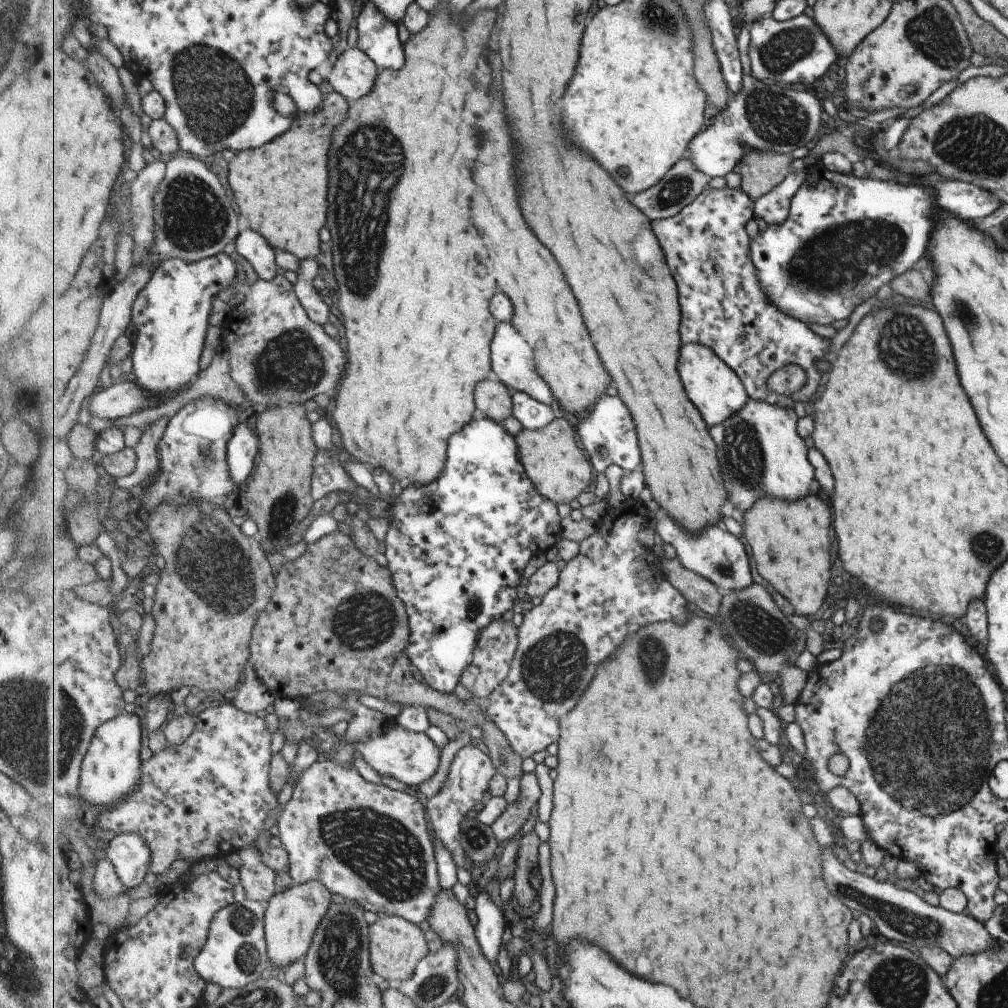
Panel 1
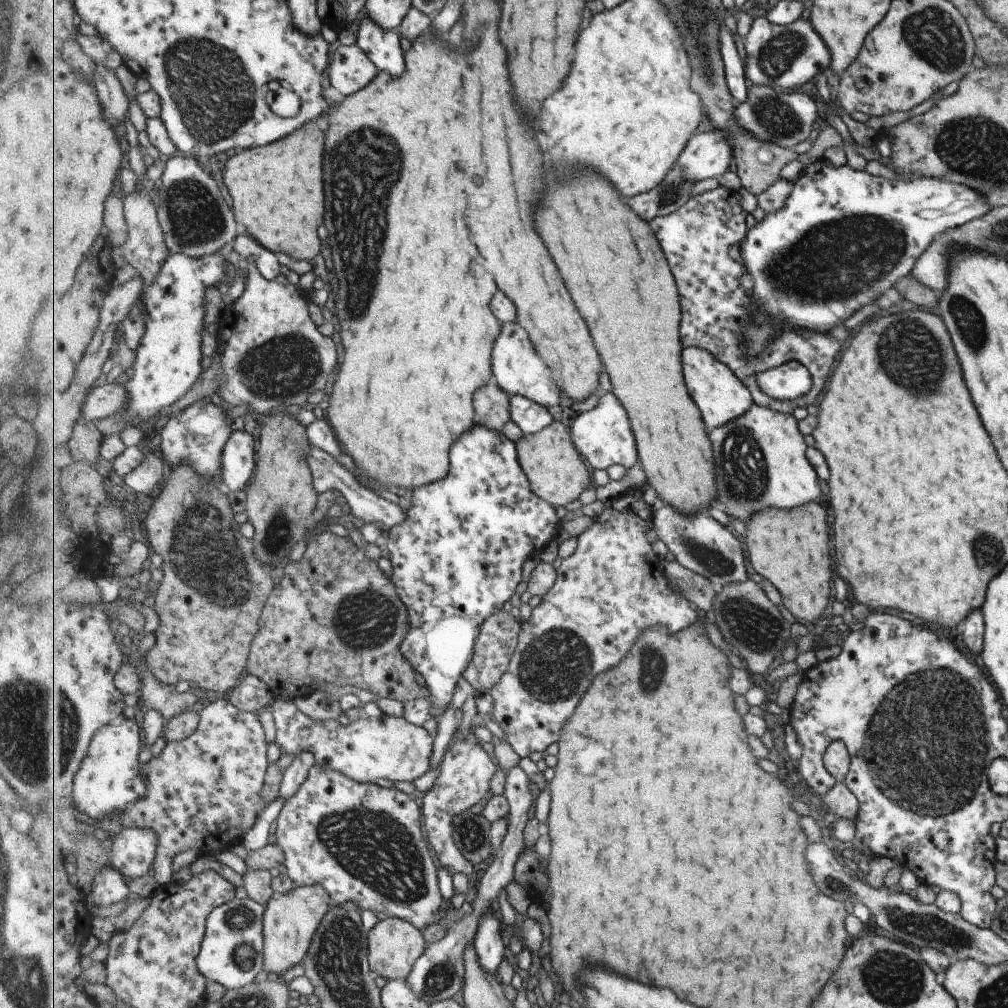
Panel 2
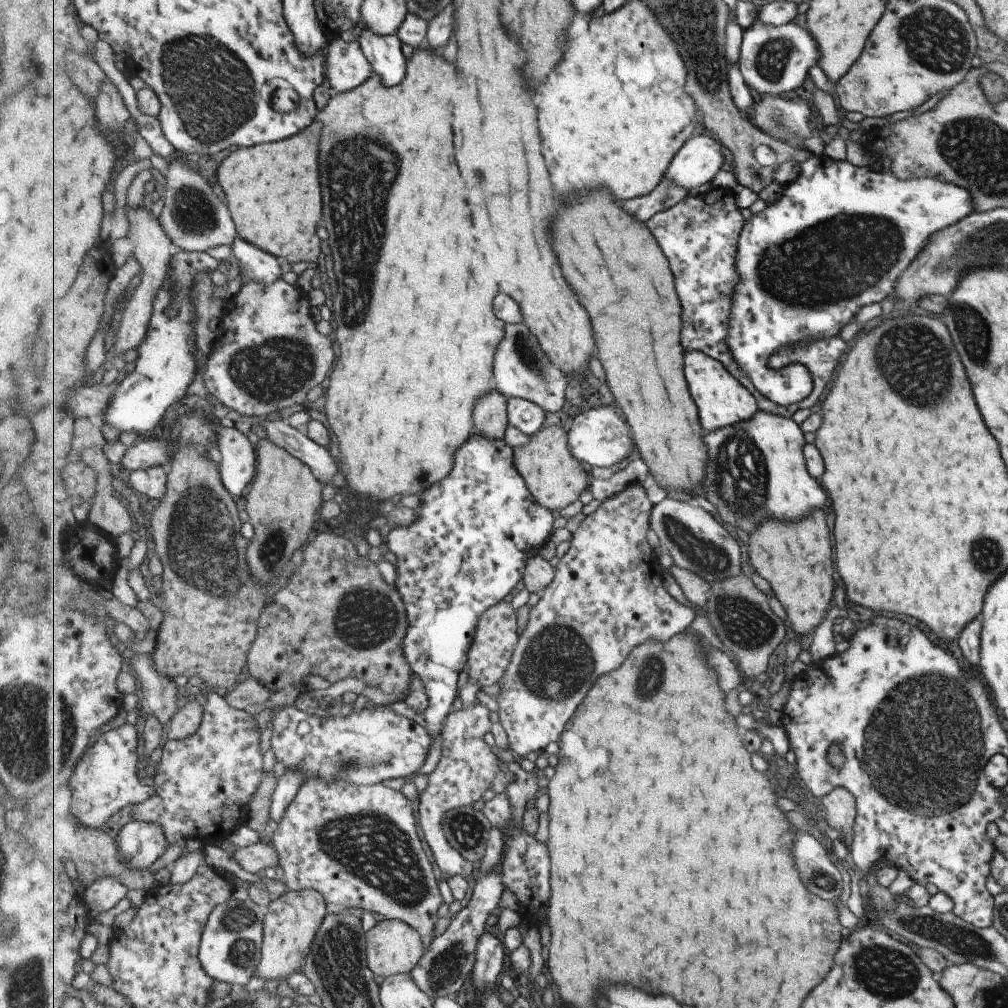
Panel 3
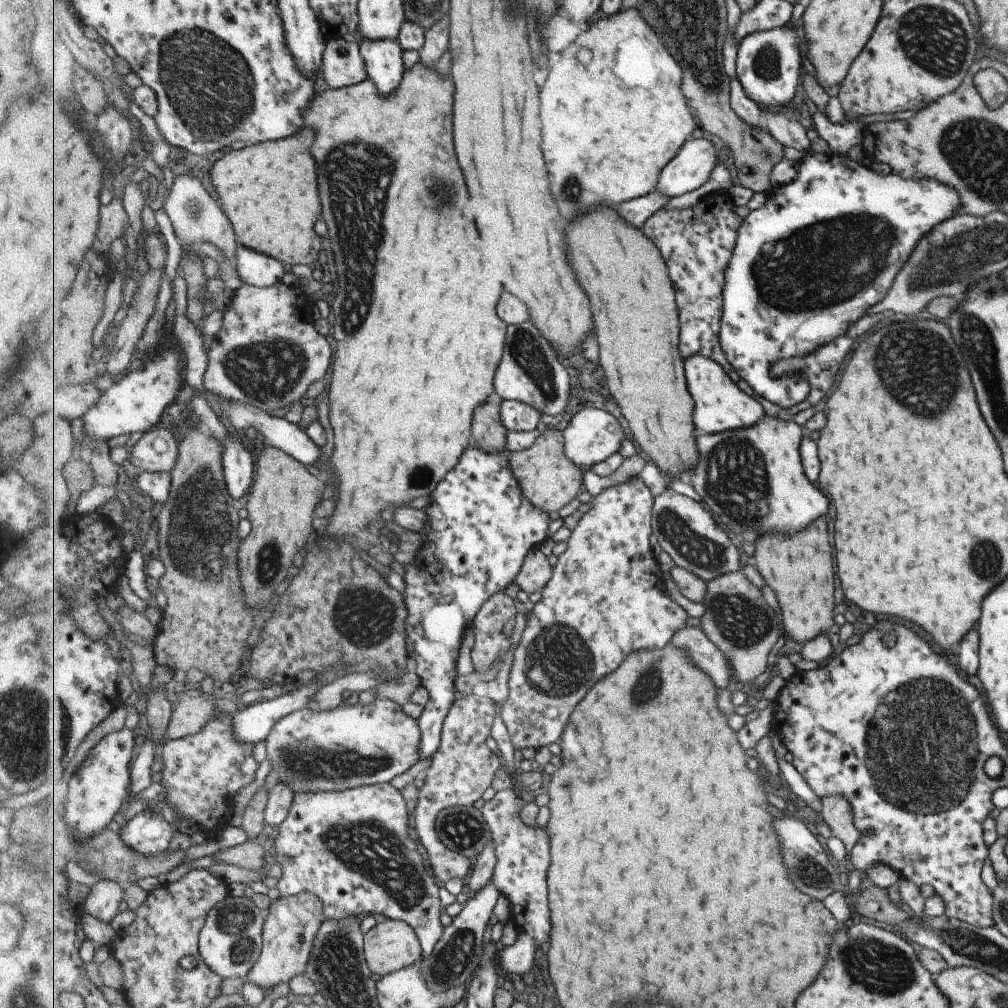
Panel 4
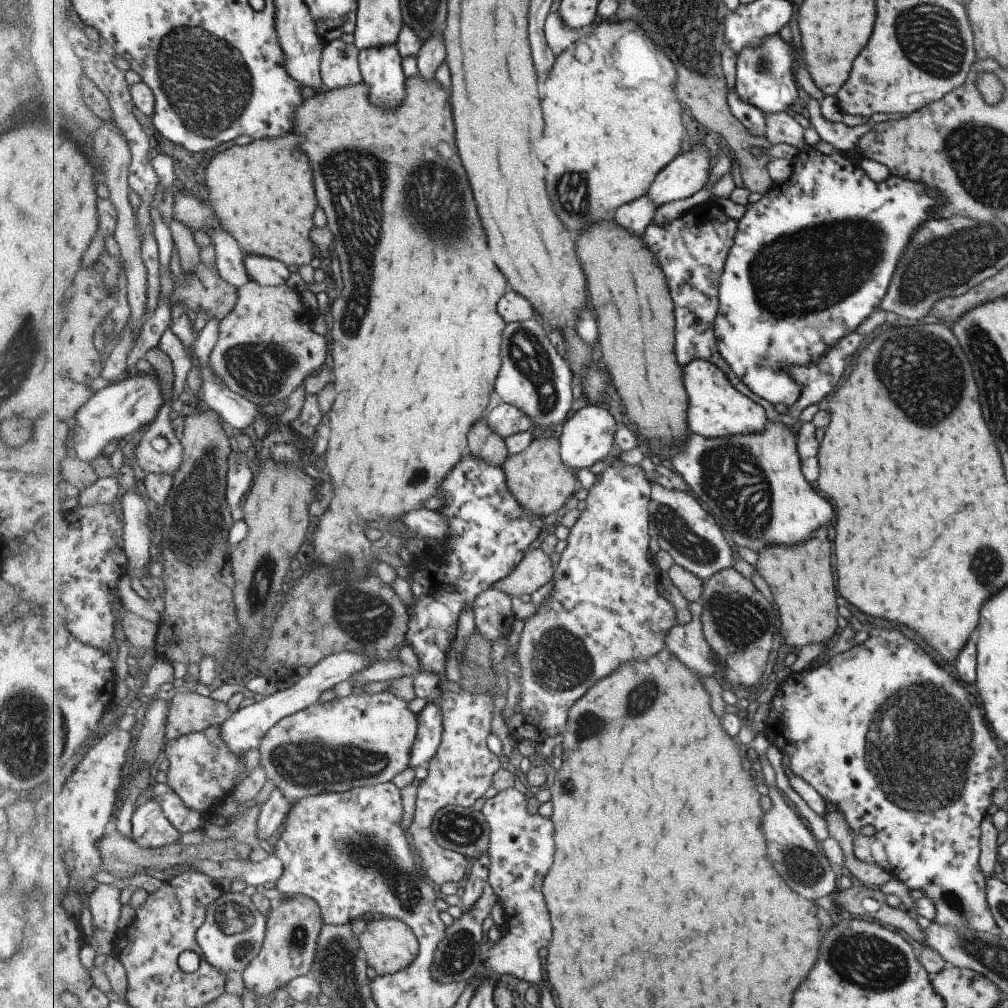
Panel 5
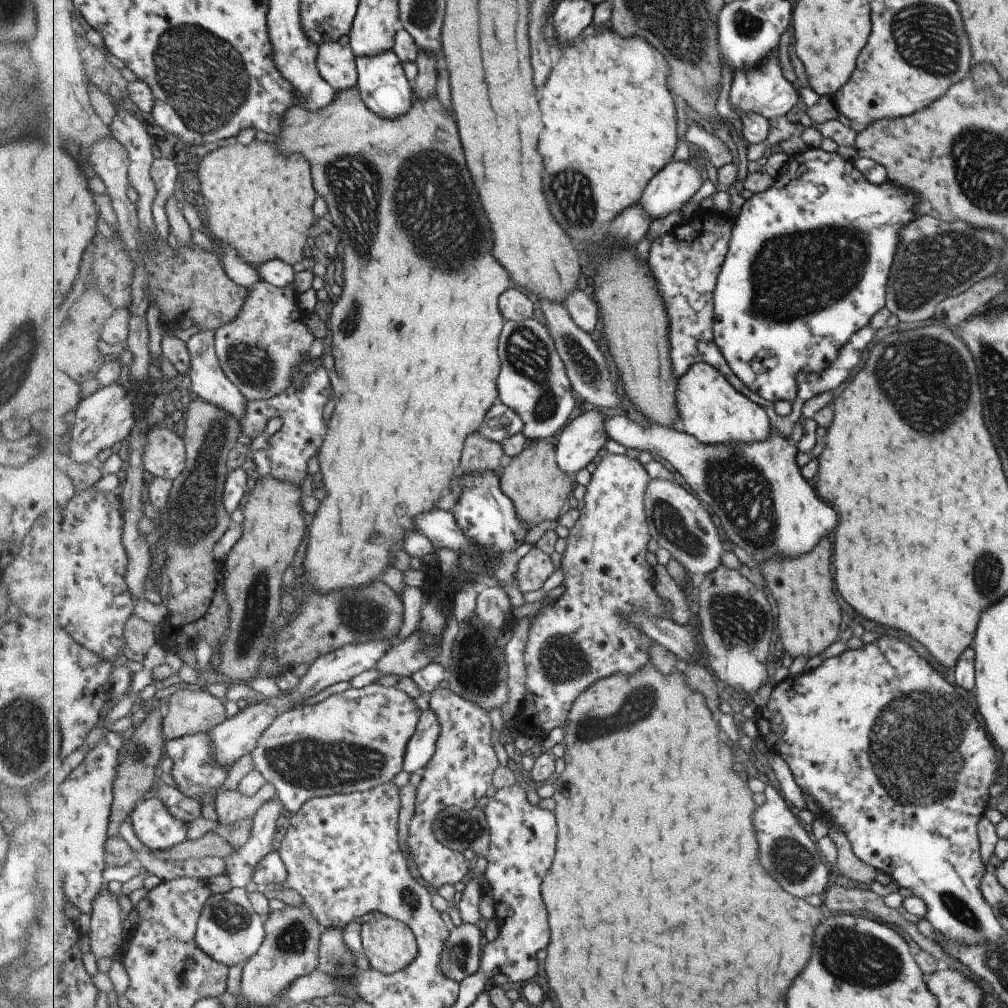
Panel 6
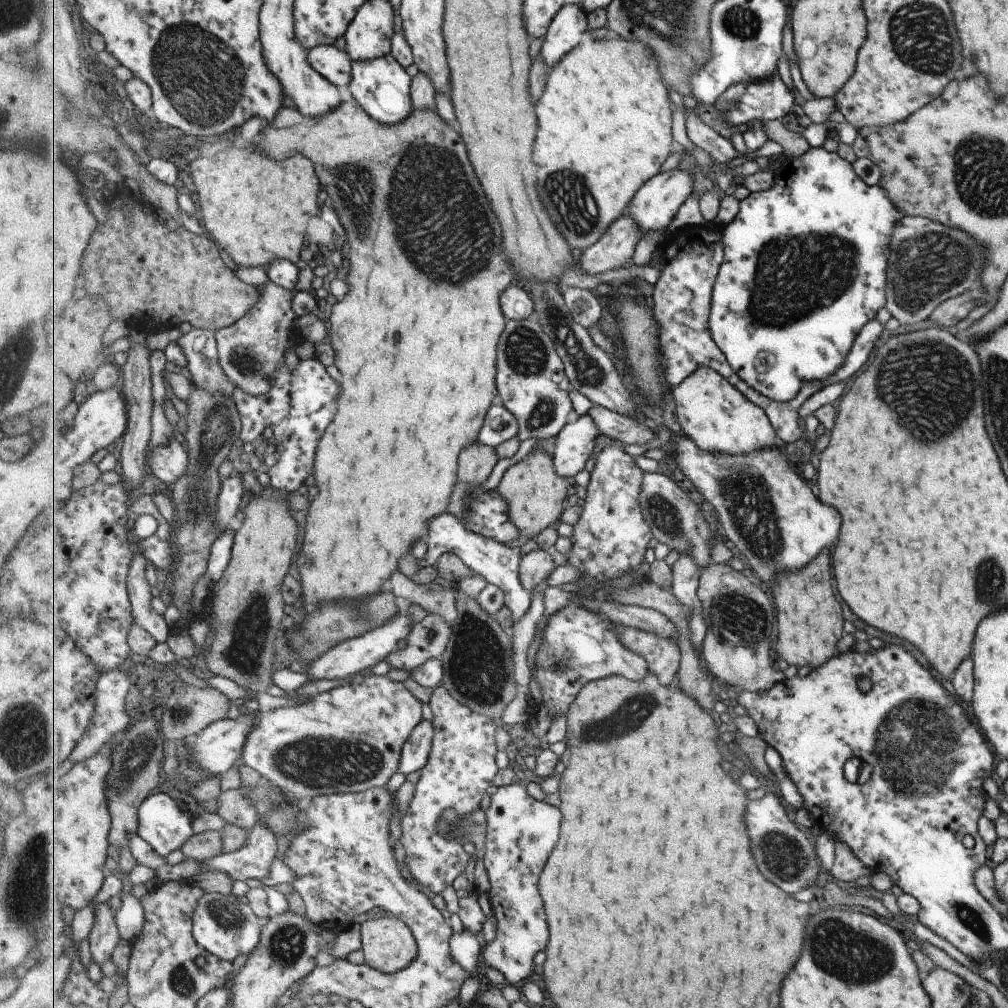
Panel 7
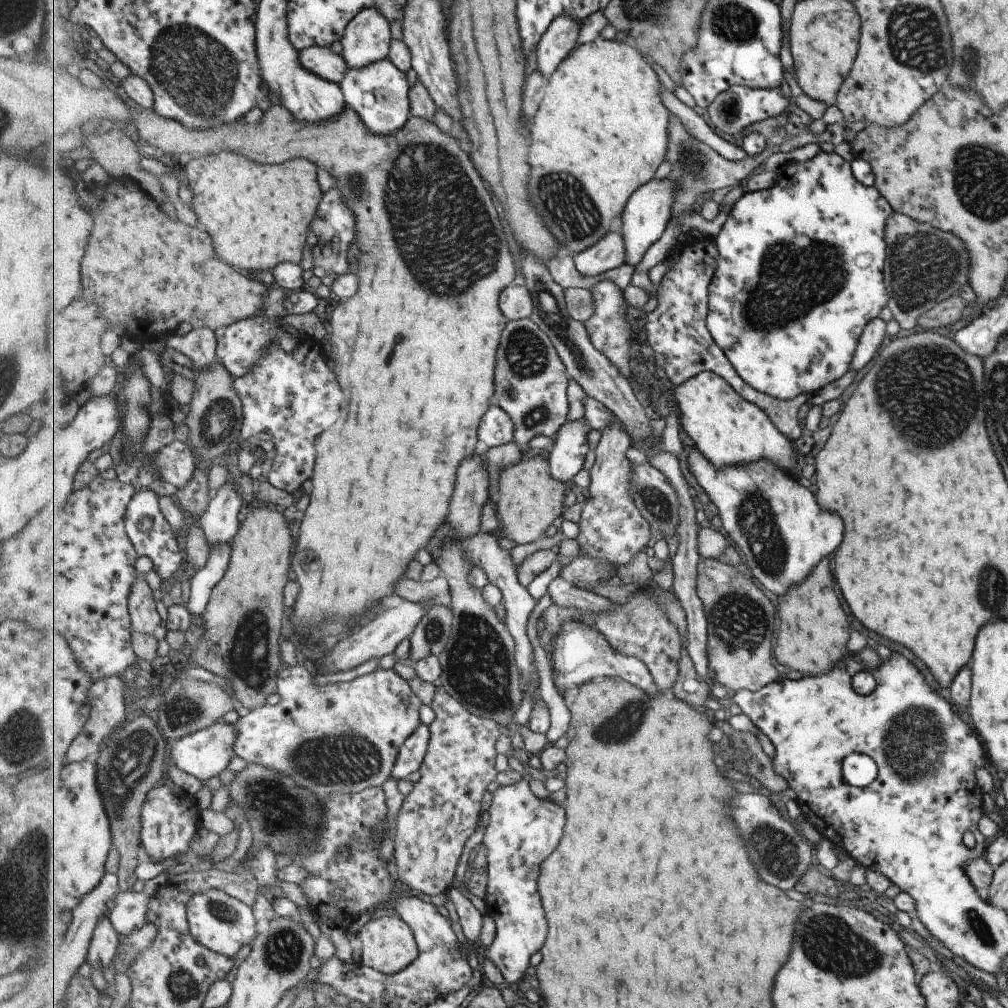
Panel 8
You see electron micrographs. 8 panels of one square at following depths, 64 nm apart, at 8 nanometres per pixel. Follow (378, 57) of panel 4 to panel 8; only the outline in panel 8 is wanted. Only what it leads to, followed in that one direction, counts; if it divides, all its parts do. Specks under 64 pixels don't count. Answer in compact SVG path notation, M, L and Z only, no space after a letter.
M390 57L365 68L350 68L346 80L340 86L346 98L346 104L359 114L359 118L363 118L363 122L367 122L367 128L373 134L383 134L383 136L395 134L397 130L406 126L412 116L411 87L407 84L407 74L395 66L395 62L391 62Z

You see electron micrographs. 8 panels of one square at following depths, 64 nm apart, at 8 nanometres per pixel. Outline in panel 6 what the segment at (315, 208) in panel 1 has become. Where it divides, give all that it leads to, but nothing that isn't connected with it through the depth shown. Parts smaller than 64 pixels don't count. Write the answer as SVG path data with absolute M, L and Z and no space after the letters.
M265 137L265 140L257 140L257 142L251 141L249 145L243 145L239 142L234 143L232 145L227 145L224 147L221 147L220 149L216 149L214 151L211 151L208 155L205 155L201 162L198 164L198 180L200 181L200 188L202 189L202 196L201 196L201 203L202 203L202 212L205 214L204 222L207 225L207 231L211 231L212 234L215 234L214 236L216 239L221 242L225 242L225 244L229 244L229 246L233 246L237 252L239 252L239 256L243 258L247 264L251 264L251 266L261 266L263 262L267 262L273 259L281 259L285 262L288 262L289 264L297 264L297 262L301 262L305 256L303 256L303 250L306 250L306 253L308 252L307 249L305 249L305 246L307 246L307 234L309 234L309 228L311 228L311 224L313 224L313 220L315 220L315 210L313 210L313 206L315 206L315 198L317 198L317 192L315 192L315 184L313 184L313 176L311 176L311 164L307 162L305 159L305 156L303 154L293 154L293 156L283 156L283 150L279 150L279 146L277 146L277 142L273 141L272 138Z

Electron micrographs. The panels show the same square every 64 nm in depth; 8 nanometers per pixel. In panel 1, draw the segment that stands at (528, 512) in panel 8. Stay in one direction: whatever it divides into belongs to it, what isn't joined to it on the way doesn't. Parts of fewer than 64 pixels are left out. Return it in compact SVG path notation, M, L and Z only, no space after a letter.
M560 414L545 428L524 428L521 434L517 434L516 441L527 474L530 474L535 487L538 487L545 498L559 504L569 504L592 488L595 470L590 456L582 446L577 430L571 428L571 424Z

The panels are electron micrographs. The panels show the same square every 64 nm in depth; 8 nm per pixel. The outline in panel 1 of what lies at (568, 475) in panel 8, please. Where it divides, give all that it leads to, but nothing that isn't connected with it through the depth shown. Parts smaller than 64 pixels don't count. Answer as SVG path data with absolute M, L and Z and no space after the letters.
M607 396L598 401L594 409L579 422L576 430L582 446L590 456L595 473L602 473L611 465L620 466L624 472L641 469L641 452L639 452L639 436L637 426L629 414L629 408L623 404L619 396Z

